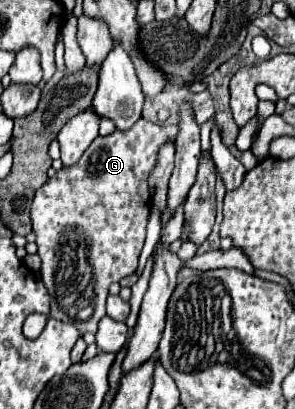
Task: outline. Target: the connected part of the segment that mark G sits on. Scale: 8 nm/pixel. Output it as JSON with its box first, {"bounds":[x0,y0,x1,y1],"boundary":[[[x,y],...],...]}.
{"bounds":[30,118,176,332],"boundary":[[[140,118],[140,122],[126,132],[114,130],[108,136],[94,138],[74,166],[60,168],[54,178],[36,190],[30,214],[32,228],[36,232],[38,256],[42,258],[42,282],[48,288],[52,302],[52,318],[74,324],[80,332],[96,332],[98,322],[106,316],[104,306],[108,298],[108,286],[136,272],[150,216],[146,178],[156,164],[158,146],[174,136],[176,126],[158,126]]]}

